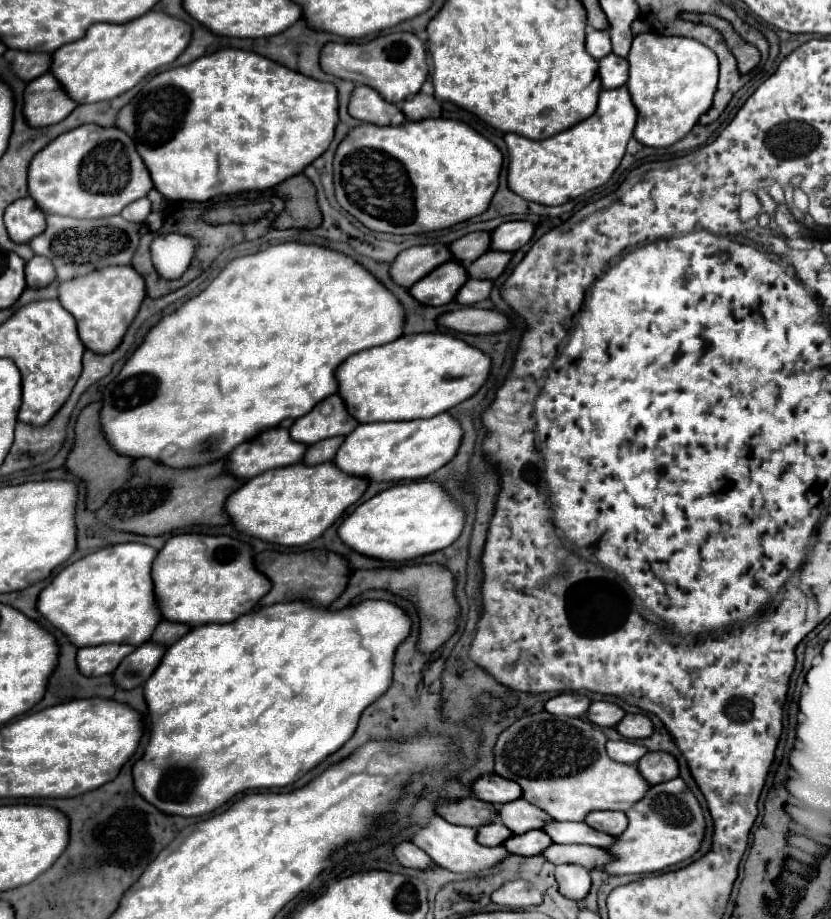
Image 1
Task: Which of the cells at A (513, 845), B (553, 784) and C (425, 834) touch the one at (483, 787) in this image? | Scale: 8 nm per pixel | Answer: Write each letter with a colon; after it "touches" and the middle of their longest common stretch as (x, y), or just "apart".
A: apart
B: touches (511, 780)
C: apart

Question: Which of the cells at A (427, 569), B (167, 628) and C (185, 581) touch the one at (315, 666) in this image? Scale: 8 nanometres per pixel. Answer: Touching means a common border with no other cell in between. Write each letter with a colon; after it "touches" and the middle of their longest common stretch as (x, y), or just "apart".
A: touches (338, 608)
B: touches (180, 637)
C: touches (226, 622)

